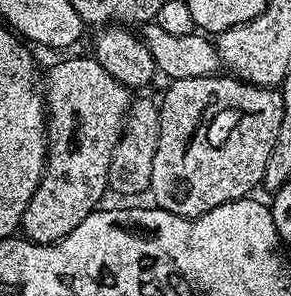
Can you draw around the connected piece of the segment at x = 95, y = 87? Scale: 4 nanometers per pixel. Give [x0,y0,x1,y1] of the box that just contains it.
[20,57,132,243]

